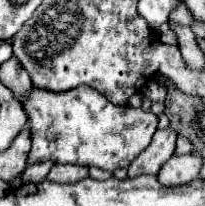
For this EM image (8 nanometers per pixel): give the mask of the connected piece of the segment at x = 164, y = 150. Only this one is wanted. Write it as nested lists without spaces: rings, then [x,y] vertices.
[[[159,129],[155,135],[153,135],[153,141],[151,145],[137,155],[137,159],[129,165],[129,177],[135,177],[135,175],[157,175],[159,169],[165,165],[165,161],[173,155],[175,151],[175,139],[177,139],[177,133],[173,129]]]

